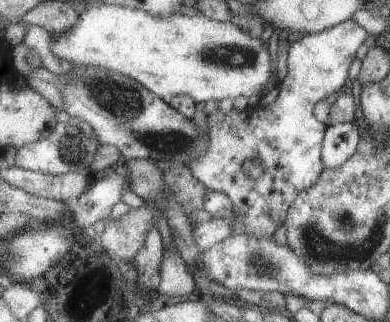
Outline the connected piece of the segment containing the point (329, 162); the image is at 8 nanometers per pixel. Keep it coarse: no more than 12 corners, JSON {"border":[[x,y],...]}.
{"border":[[354,120],[329,126],[324,168],[343,165],[357,151]]}

